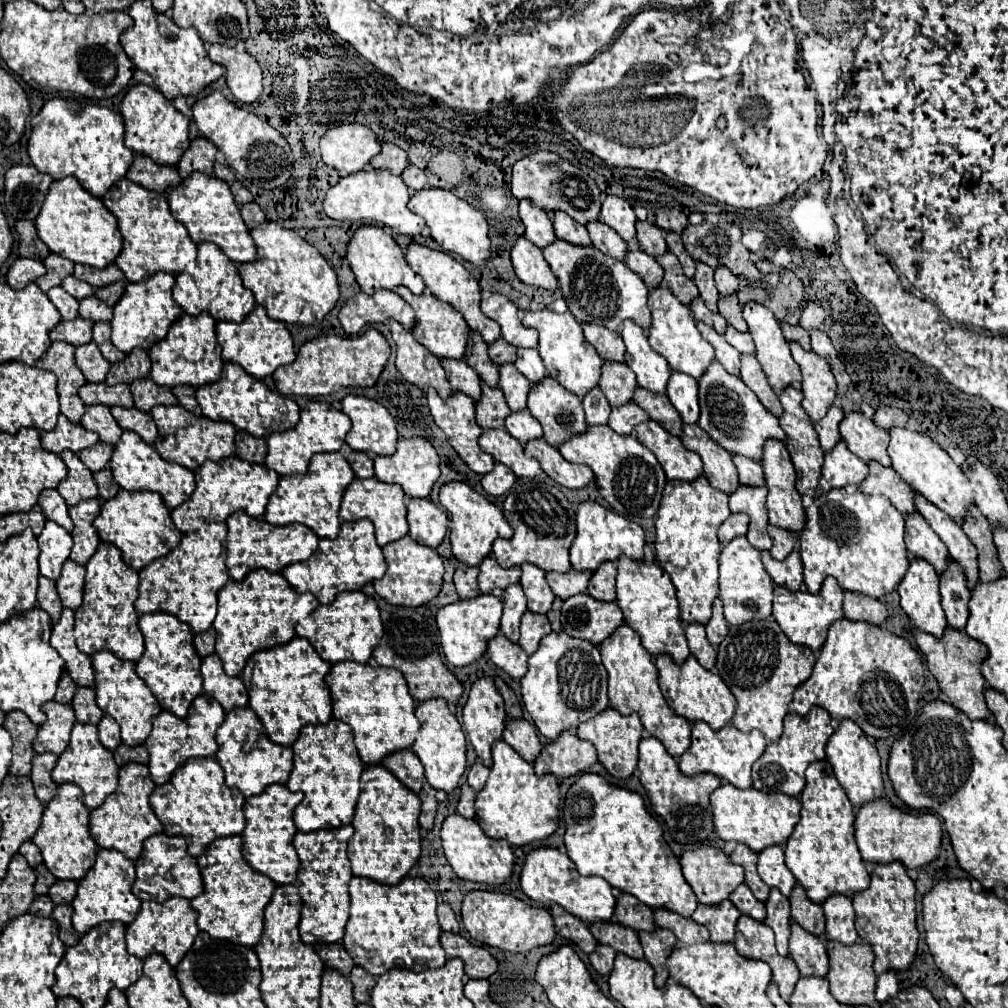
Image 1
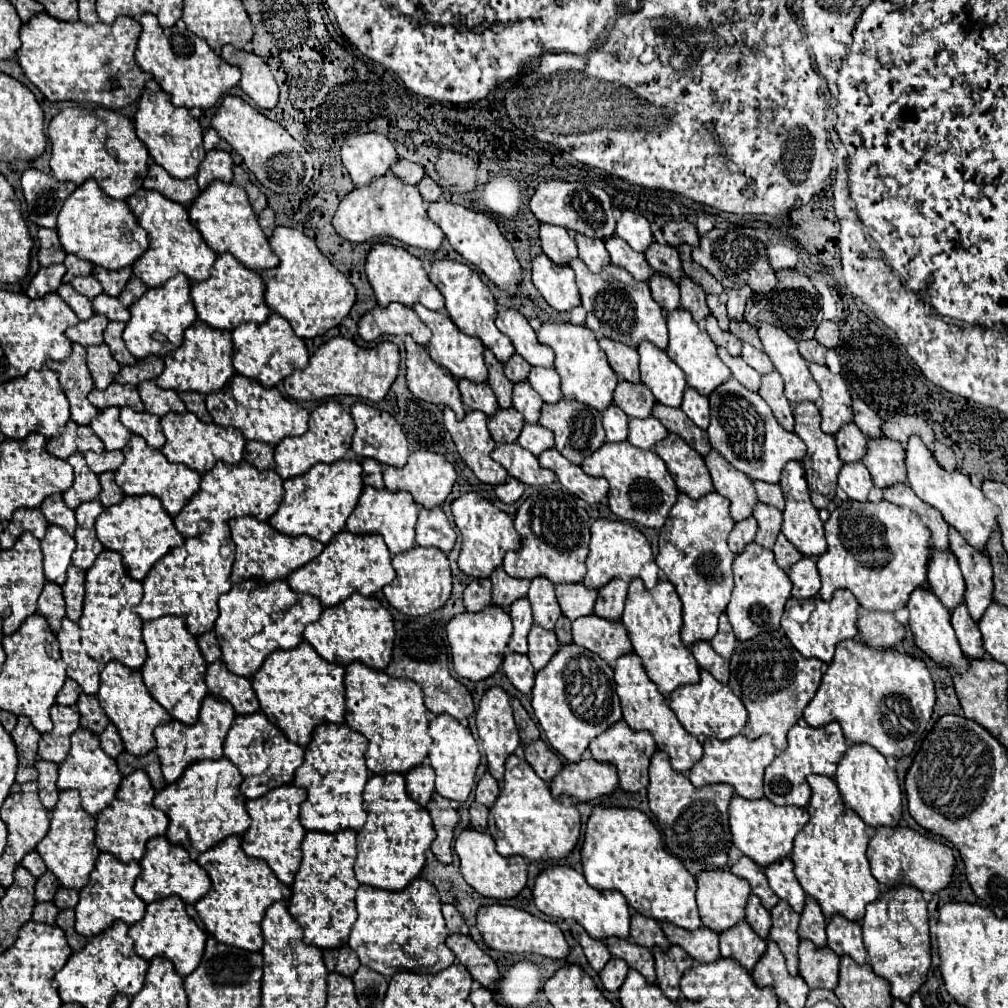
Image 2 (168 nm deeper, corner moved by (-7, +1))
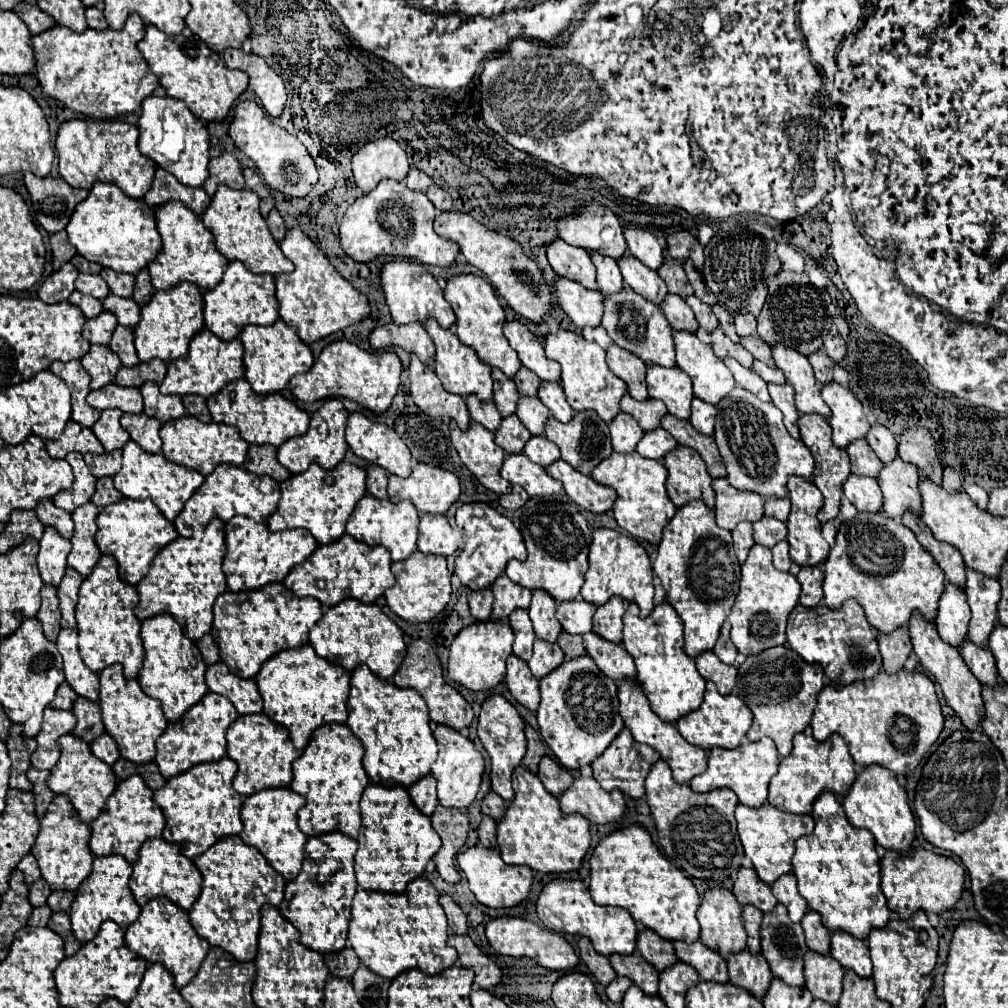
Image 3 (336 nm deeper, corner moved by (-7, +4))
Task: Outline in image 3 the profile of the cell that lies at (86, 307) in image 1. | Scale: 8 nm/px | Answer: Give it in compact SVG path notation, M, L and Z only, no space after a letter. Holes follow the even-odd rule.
M109 295L107 299L103 299L103 307L105 307L105 311L115 313L121 325L131 327L131 329L133 329L133 327L139 323L139 319L141 319L141 307L139 307L133 299Z

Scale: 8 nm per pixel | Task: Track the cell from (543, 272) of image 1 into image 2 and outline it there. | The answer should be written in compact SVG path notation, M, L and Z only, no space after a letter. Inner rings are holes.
M543 252L537 254L533 260L531 260L531 278L533 278L533 284L535 288L541 292L541 296L559 312L563 310L571 310L579 304L579 290L575 286L575 274L569 266L561 266L561 264L555 264L551 258L547 258Z

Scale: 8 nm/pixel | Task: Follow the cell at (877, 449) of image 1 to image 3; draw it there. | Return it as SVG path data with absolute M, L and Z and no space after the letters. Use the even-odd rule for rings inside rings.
M901 459L881 469L877 477L883 491L883 513L891 519L901 519L903 513L921 515L919 471Z

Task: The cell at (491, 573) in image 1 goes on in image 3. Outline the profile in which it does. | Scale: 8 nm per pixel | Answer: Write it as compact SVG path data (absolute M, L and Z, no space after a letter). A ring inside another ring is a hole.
M501 575L491 587L495 595L493 603L493 619L503 621L507 619L515 609L529 609L531 603L531 591L525 591L525 587L517 587L507 575Z

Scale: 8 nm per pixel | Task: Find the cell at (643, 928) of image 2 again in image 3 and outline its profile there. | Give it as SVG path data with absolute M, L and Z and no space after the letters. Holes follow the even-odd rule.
M645 929L639 933L637 951L657 971L663 971L665 967L671 967L679 961L675 955L673 943L665 943L665 939L661 939L659 935L653 935L653 931L645 931Z

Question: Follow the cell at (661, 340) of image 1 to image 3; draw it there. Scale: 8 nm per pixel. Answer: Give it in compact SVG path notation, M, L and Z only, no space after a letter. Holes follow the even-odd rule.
M679 331L673 337L677 349L677 367L691 377L695 397L717 405L735 387L733 375L729 375L725 363L715 357L711 345L701 343L697 335Z

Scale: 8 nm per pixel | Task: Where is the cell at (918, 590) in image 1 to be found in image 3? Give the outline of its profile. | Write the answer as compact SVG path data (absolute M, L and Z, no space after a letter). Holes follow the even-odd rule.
M913 615L913 619L909 621L909 635L911 635L911 643L913 643L913 651L919 657L919 663L923 665L923 669L927 673L933 675L933 679L941 685L943 689L943 697L947 701L947 705L955 711L955 715L961 719L961 723L973 731L977 727L981 727L981 721L985 717L985 709L983 709L983 699L981 699L981 683L977 683L977 679L973 679L969 667L965 667L965 661L961 659L959 651L949 647L939 635L933 623L927 623L925 619L921 619L921 615Z

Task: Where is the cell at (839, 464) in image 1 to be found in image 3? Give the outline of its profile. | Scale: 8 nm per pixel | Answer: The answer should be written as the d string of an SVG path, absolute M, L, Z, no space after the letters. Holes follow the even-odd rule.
M851 475L843 491L845 491L845 497L851 501L851 505L857 507L857 511L879 513L883 507L883 495L875 479Z

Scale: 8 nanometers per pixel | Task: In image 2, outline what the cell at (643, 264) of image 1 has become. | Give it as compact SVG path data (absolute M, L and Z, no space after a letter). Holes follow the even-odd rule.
M655 272L649 278L649 288L661 308L665 308L667 312L679 308L679 286L673 284L671 278L665 278L665 274Z

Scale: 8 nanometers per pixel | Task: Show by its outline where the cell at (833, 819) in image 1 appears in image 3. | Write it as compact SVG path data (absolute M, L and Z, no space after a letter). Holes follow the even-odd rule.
M827 791L821 793L819 799L815 801L811 817L815 821L815 829L811 835L805 835L797 841L797 849L793 855L793 875L797 877L799 893L807 899L809 909L821 915L823 925L831 933L845 931L855 939L865 941L873 929L887 927L891 919L891 911L881 891L881 865L873 843L873 835L869 835L867 831L857 831L857 827L849 827L849 821L845 817L841 803L833 793L827 793Z

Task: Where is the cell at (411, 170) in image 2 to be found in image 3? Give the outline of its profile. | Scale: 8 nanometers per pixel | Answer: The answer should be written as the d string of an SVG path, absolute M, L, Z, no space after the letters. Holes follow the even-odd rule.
M411 169L409 175L407 175L405 185L407 185L409 189L415 189L415 191L425 191L427 187L433 185L433 181L431 181L431 177L425 175L423 171L419 171L419 169Z

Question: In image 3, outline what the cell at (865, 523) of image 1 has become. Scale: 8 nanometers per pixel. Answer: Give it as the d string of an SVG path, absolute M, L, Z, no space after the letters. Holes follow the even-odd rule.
M857 513L853 519L841 523L835 547L825 561L823 601L829 609L839 609L843 601L857 599L871 627L889 635L899 627L907 627L913 611L919 611L925 621L933 623L943 589L945 575L941 575L937 561L927 551L921 551L913 531L901 521L881 513Z

